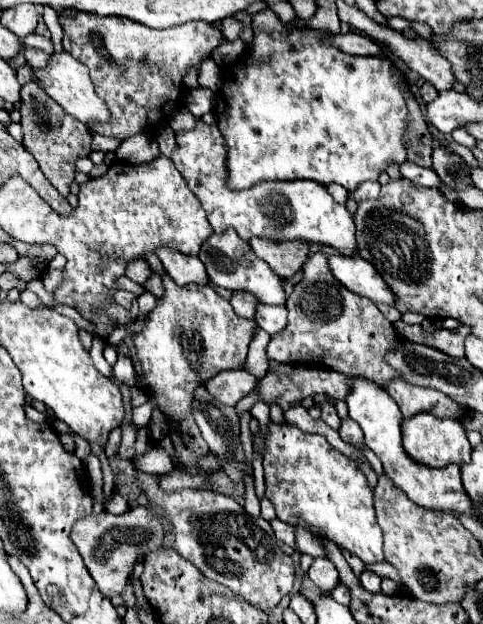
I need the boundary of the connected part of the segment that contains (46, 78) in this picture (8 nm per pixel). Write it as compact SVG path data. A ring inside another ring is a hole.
M67 51L53 53L47 67L33 69L33 81L37 85L41 85L51 95L51 99L55 99L69 115L73 115L81 123L109 121L109 111L107 111L105 103L101 103L101 99L93 91L93 83L89 79L89 69L83 63L79 63L77 59L73 59Z

